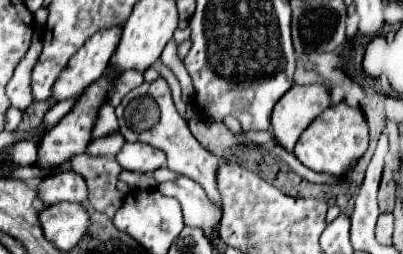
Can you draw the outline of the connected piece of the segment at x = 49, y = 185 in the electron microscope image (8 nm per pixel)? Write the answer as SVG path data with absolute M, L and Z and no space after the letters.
M59 171L53 177L45 177L37 187L37 199L49 207L63 201L87 203L85 181L73 171Z

